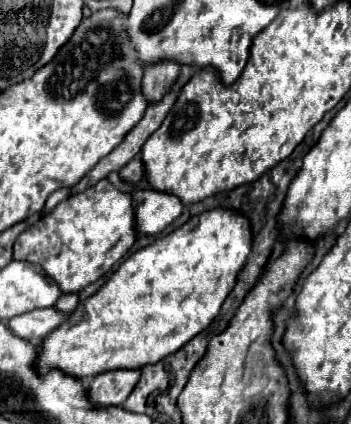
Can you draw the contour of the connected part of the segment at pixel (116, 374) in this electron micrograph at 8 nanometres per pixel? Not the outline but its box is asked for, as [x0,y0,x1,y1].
[84,370,142,406]

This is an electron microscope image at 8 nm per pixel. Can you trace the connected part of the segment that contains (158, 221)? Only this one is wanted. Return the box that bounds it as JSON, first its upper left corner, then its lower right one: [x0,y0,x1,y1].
[134,188,184,234]

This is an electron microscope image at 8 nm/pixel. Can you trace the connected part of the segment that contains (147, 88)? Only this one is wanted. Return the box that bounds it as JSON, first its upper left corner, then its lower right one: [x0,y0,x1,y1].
[142,60,180,102]

